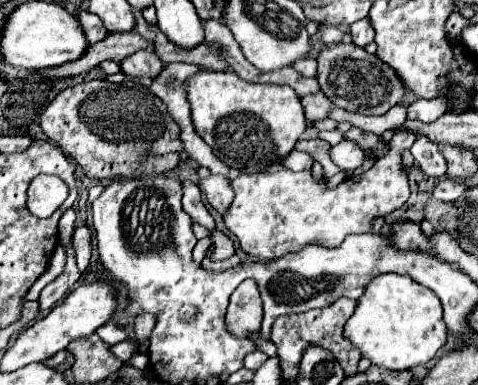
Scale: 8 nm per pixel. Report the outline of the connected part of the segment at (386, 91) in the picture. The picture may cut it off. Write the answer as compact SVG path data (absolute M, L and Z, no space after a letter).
M340 42L330 48L324 48L318 52L316 60L316 78L320 82L320 88L338 108L366 116L382 116L394 104L402 102L402 96L406 94L406 88L388 64L384 64L376 54L368 54L364 48L354 46L352 42Z

